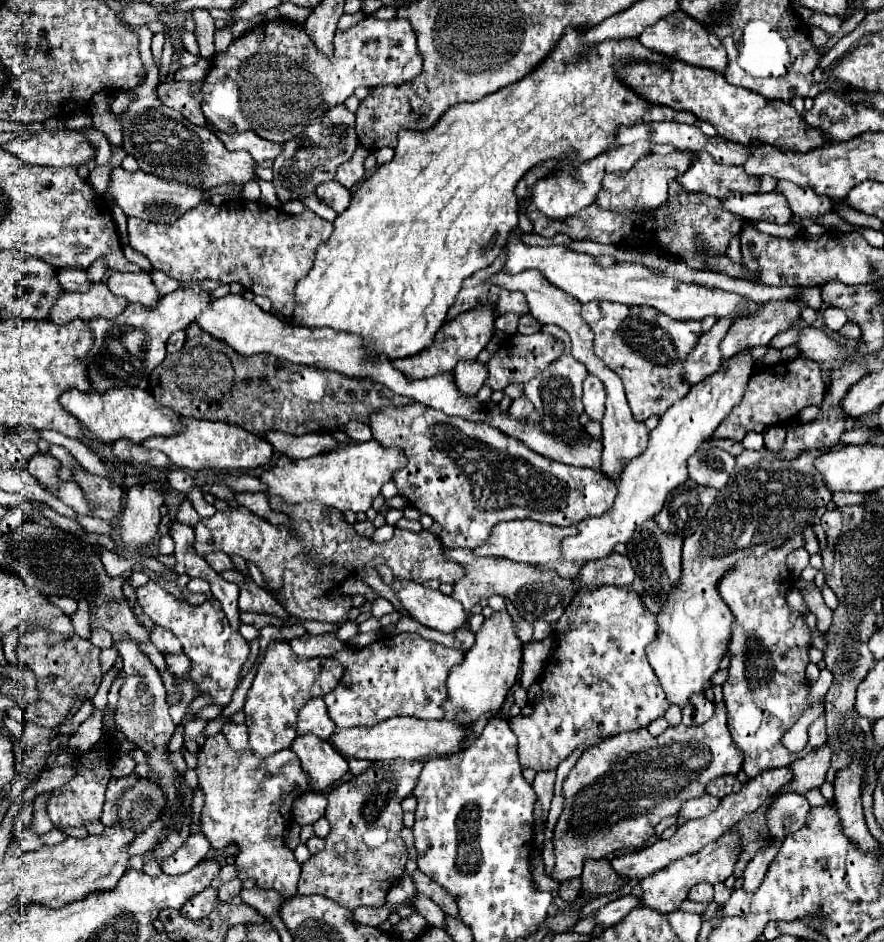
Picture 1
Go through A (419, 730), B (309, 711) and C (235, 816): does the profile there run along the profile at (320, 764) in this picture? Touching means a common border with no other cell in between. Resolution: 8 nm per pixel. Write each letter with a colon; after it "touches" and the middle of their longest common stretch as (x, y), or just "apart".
A: touches (337, 751)
B: touches (314, 735)
C: touches (303, 769)

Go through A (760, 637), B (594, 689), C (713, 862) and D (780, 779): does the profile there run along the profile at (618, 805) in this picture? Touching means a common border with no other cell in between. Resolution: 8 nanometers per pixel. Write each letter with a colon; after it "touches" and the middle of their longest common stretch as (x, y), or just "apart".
A: touches (732, 736)
B: touches (616, 736)
C: apart
D: touches (627, 850)

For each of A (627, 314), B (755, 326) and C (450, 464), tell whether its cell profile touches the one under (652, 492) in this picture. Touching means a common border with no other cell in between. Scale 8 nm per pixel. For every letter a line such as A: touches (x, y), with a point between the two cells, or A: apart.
A: touches (677, 401)
B: touches (736, 354)
C: touches (606, 510)

